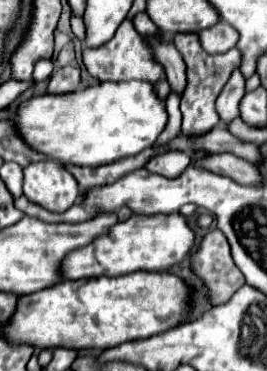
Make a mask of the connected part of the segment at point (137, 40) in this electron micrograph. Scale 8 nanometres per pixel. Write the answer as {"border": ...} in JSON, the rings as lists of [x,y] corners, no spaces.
{"border":[[[124,19],[114,37],[94,49],[84,49],[84,65],[88,73],[100,81],[130,81],[130,79],[140,79],[140,81],[150,81],[156,83],[158,79],[166,77],[162,67],[152,59],[150,45],[144,43],[144,39],[138,35],[130,19]]]}

